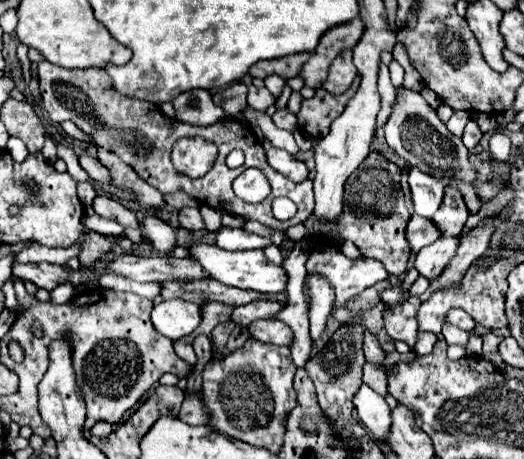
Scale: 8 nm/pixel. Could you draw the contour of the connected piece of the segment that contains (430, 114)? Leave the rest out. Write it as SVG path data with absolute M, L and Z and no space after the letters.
M400 89L396 103L392 107L392 115L384 127L386 143L408 163L408 167L418 167L420 171L442 179L446 185L454 183L476 183L476 171L468 161L468 149L460 141L460 137L452 135L446 125L438 119L436 111L422 99L420 93Z

